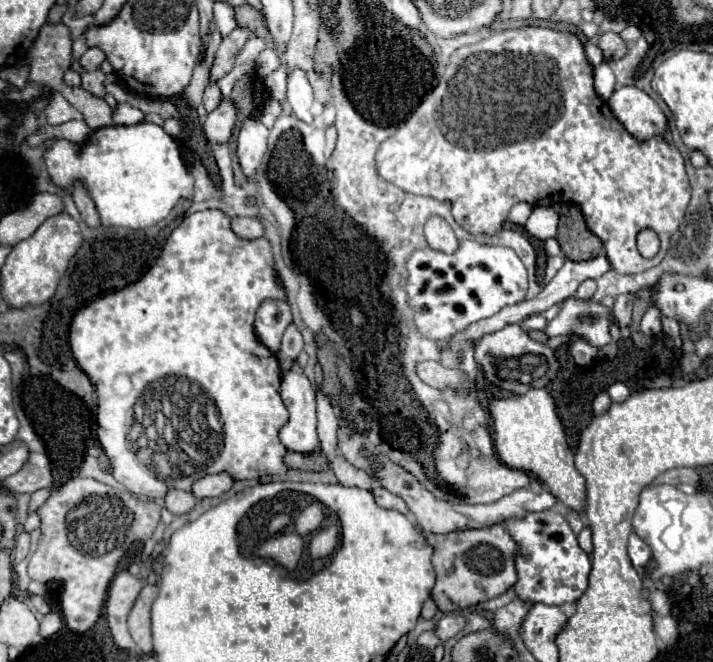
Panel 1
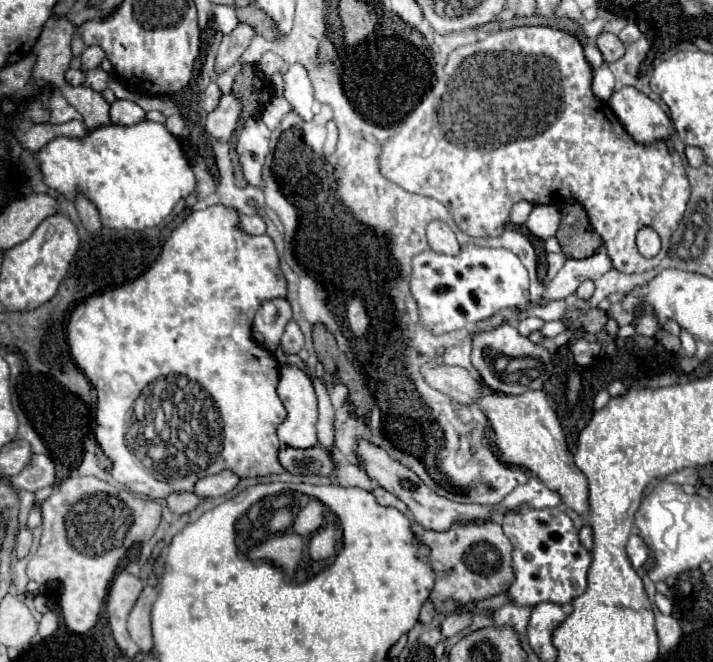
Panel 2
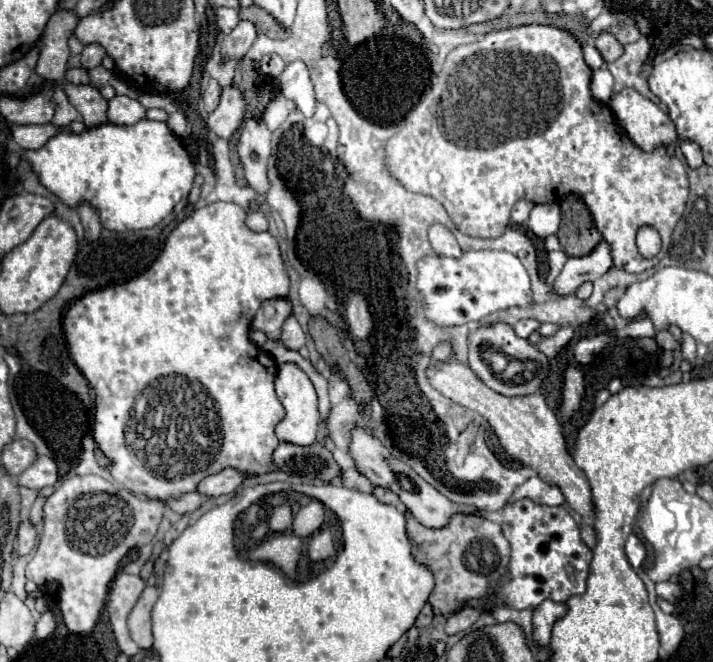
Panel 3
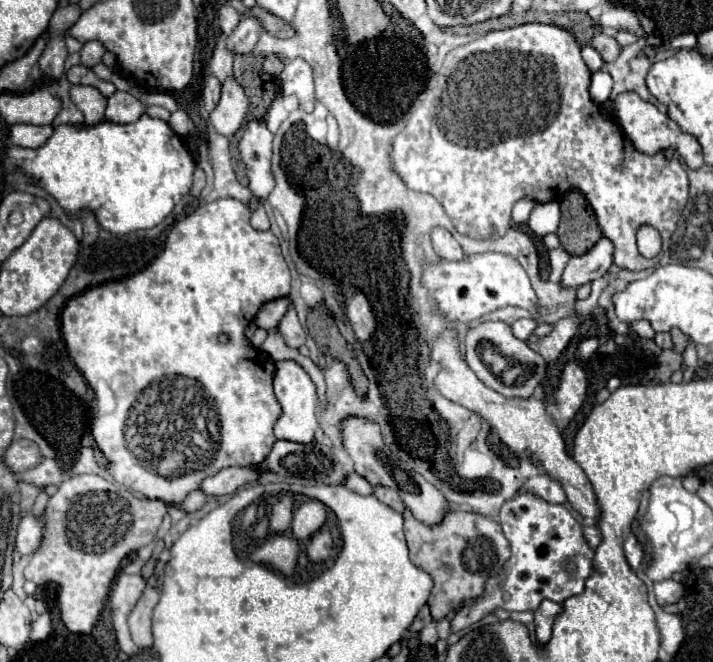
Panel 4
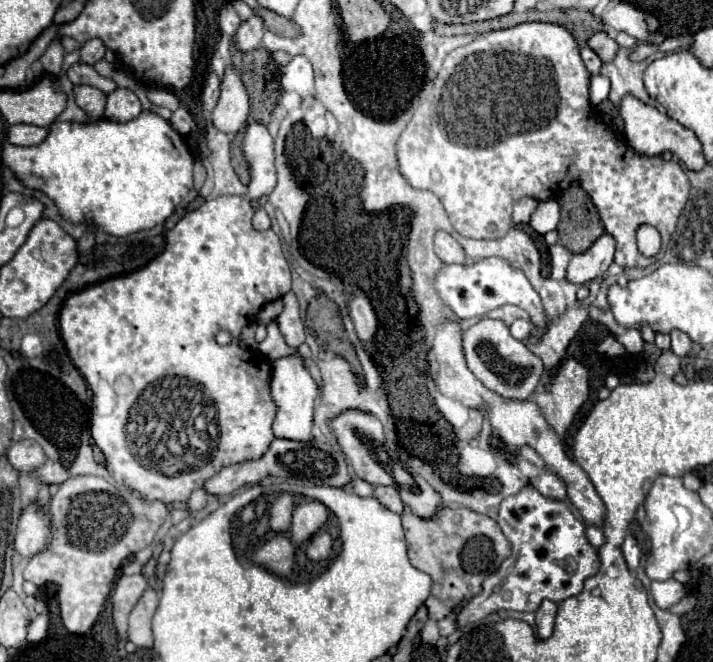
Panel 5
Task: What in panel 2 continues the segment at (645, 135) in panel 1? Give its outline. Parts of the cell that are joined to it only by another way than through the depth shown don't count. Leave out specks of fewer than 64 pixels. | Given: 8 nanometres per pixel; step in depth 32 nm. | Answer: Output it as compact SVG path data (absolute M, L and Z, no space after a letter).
M632 86L614 92L608 104L626 128L626 132L638 144L648 146L660 140L666 142L674 136L674 126L666 112Z

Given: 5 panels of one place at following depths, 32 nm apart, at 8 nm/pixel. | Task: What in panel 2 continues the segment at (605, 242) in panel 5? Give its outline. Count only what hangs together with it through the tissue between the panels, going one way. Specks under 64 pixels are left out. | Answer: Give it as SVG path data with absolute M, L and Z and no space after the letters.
M600 246L592 256L584 260L566 260L562 270L556 274L556 278L546 286L544 302L546 300L560 300L576 292L576 288L584 280L598 280L602 274L606 274L612 268L612 260L608 256L608 250Z

